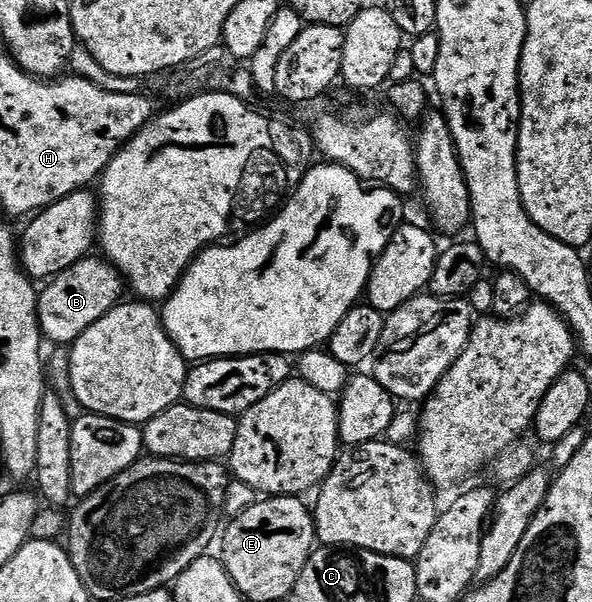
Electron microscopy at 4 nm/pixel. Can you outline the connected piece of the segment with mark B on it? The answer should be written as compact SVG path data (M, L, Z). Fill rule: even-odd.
M87 258L76 262L59 276L53 277L38 294L38 324L43 337L54 346L69 346L108 314L123 299L122 273L105 258Z

